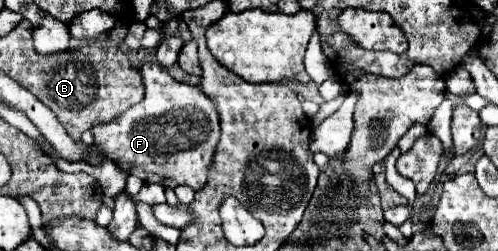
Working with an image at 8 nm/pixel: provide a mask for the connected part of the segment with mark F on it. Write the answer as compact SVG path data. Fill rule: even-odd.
M146 62L140 70L146 96L116 120L92 126L94 144L126 174L134 174L146 182L176 188L180 184L192 190L206 186L210 162L214 162L214 148L218 146L220 124L214 100L210 100L198 86L174 80L162 66Z

